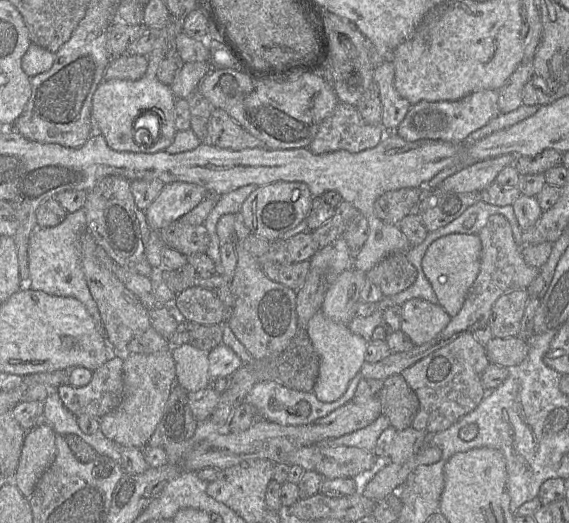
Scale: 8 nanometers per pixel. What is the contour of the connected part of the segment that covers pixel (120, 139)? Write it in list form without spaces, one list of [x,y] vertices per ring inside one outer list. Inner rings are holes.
[[[157,33],[152,51],[147,56],[148,65],[143,77],[138,80],[103,80],[92,97],[92,119],[95,129],[105,138],[108,146],[115,151],[133,153],[157,153],[165,151],[176,134],[174,107],[176,98],[170,86],[157,79],[157,70],[162,60],[169,54],[169,42],[163,33]],[[152,112],[159,118],[158,136],[142,143],[136,139],[134,128],[138,116]]]

